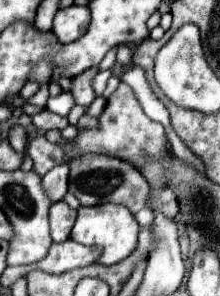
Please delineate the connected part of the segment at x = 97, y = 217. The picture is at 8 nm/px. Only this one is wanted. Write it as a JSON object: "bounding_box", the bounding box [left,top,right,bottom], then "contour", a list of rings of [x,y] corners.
{"bounding_box":[71,203,139,265],"contour":[[[103,203],[103,205],[91,205],[91,207],[81,207],[77,211],[77,221],[71,231],[71,239],[81,243],[81,245],[99,245],[103,247],[103,255],[97,263],[101,265],[115,265],[123,259],[127,259],[135,247],[137,247],[137,233],[139,233],[139,223],[127,211],[123,205],[115,203]]]}

